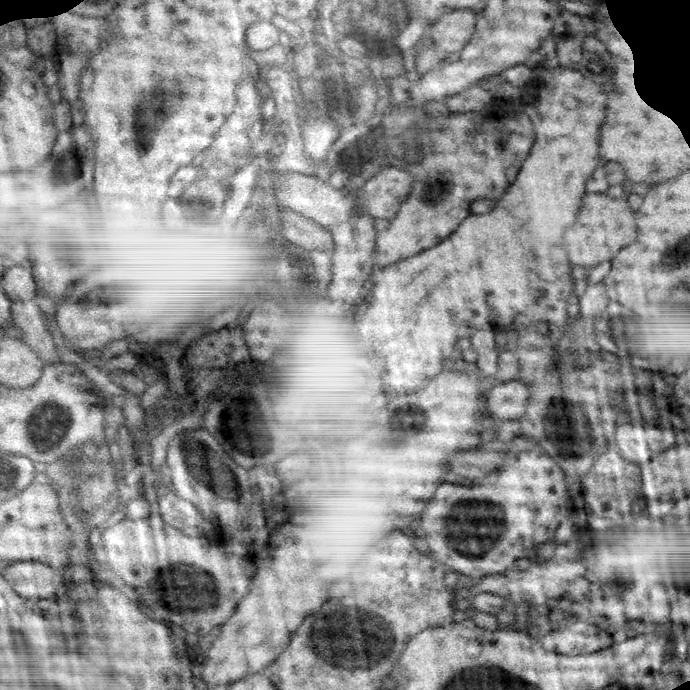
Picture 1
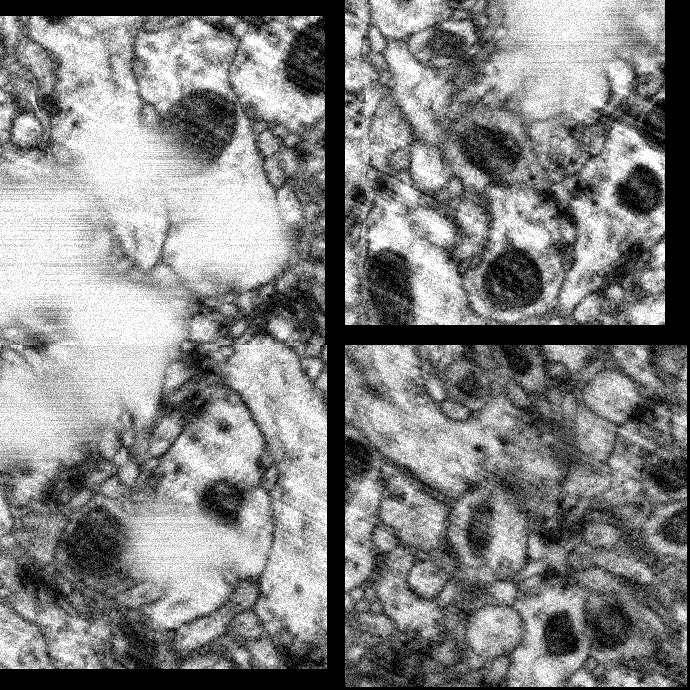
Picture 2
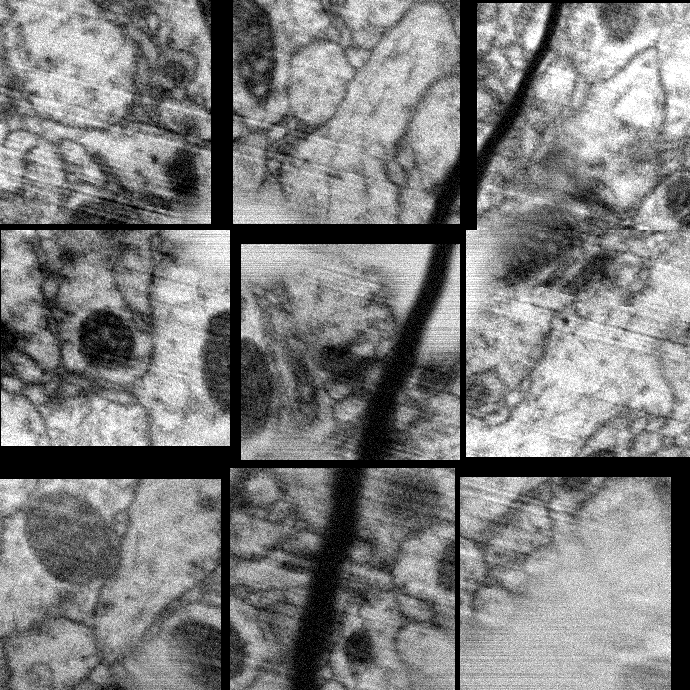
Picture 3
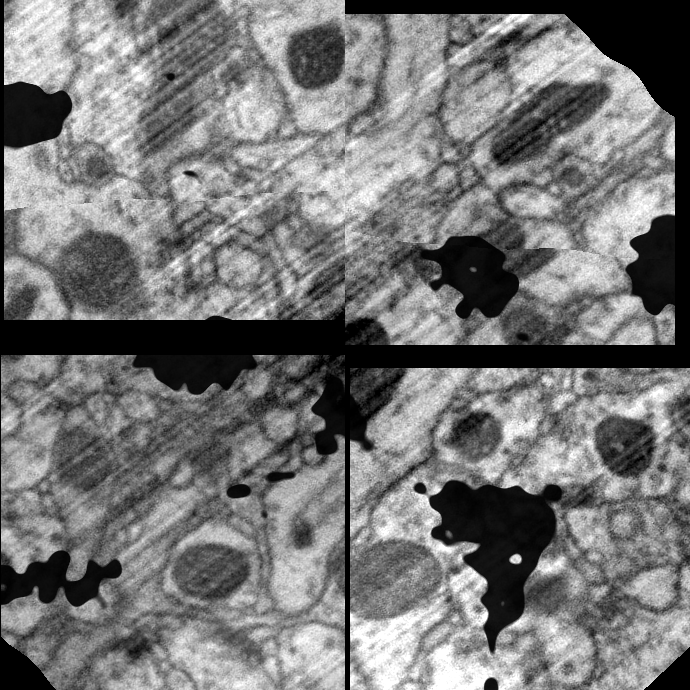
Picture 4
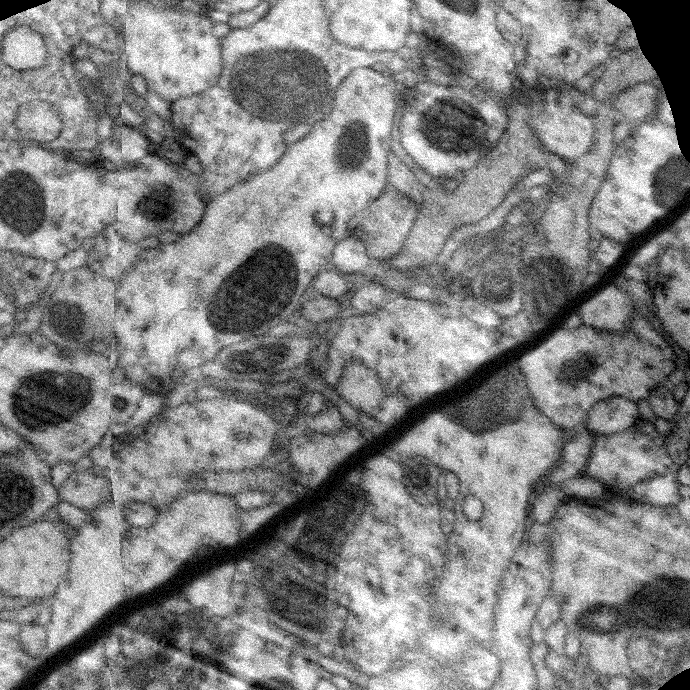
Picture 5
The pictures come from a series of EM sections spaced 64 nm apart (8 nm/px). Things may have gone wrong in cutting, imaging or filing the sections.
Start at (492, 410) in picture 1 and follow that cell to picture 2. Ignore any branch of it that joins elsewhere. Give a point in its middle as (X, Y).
(434, 100)

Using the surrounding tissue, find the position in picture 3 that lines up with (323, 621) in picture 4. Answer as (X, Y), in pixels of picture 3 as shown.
(75, 619)

